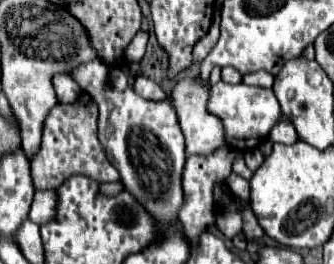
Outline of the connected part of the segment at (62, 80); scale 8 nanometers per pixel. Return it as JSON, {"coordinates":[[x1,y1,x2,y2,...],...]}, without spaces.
{"coordinates":[[57,74,53,78,53,86,55,86,59,102,63,102,63,104,71,104,81,96,79,84,69,74]]}

